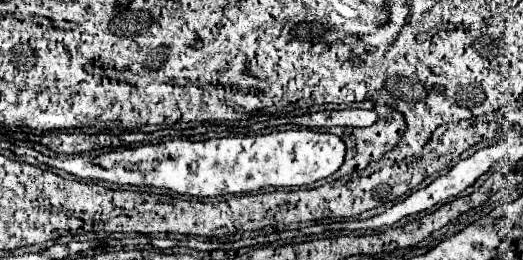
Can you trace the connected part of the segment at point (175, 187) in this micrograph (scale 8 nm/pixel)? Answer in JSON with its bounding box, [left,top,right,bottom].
[70,129,346,197]

